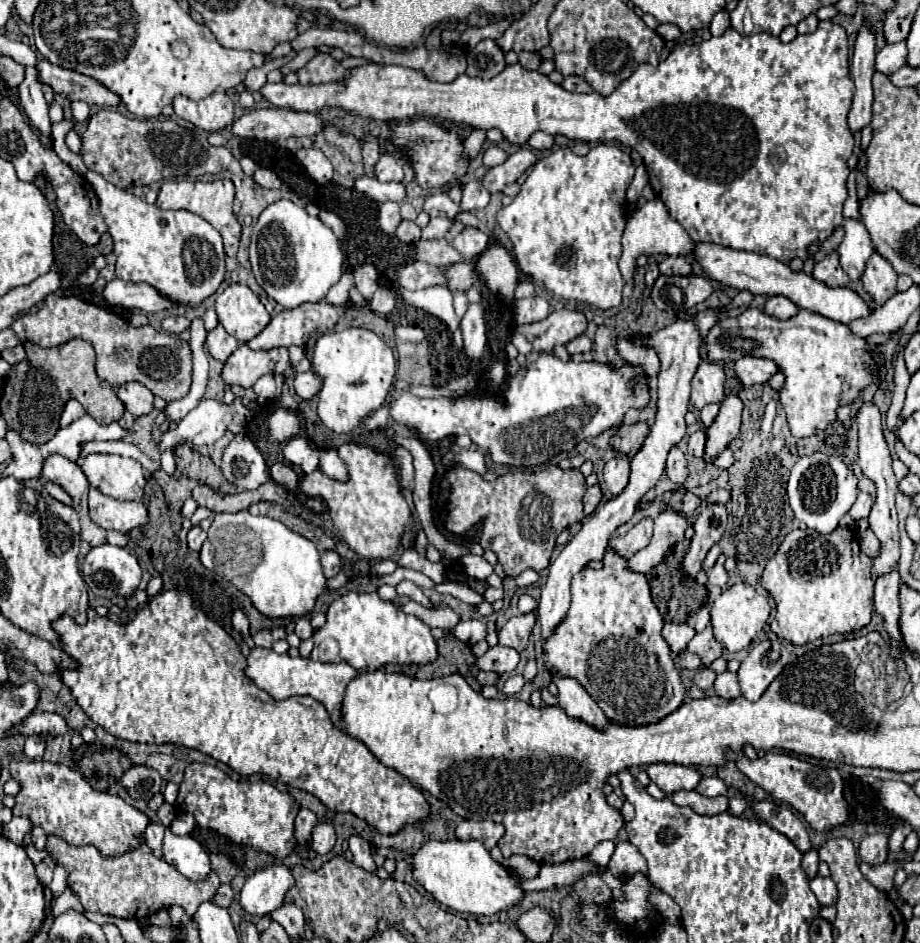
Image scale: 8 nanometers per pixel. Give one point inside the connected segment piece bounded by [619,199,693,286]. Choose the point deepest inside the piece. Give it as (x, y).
(650, 230)

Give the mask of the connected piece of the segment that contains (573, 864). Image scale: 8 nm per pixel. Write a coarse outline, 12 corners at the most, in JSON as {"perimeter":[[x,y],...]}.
{"perimeter":[[577,859],[543,865],[525,891],[573,885],[583,873],[597,873],[593,861]]}

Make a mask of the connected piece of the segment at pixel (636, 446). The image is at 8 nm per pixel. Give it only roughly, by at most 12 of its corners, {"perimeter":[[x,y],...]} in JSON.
{"perimeter":[[643,421],[621,425],[609,443],[633,457],[641,449],[649,427]]}

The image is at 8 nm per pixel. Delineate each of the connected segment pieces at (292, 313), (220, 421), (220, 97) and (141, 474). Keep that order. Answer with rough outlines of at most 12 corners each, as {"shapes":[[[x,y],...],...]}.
{"shapes":[[[325,299],[277,313],[247,345],[305,345],[335,327],[343,307]],[[201,399],[161,435],[161,451],[179,443],[213,445],[225,431],[243,433],[249,409]],[[227,93],[191,101],[177,95],[175,113],[213,133],[233,125]],[[89,455],[81,465],[91,487],[119,501],[143,497],[139,461]]]}

